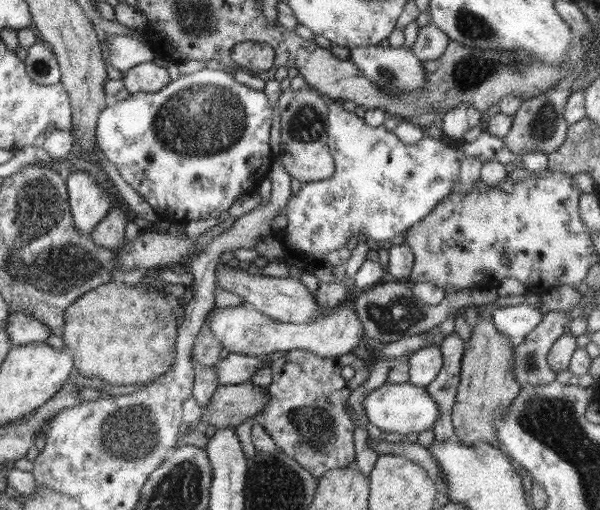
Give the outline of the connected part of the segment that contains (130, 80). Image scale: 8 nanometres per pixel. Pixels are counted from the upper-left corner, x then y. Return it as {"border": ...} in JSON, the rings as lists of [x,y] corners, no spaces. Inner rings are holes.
{"border":[[[153,61],[139,63],[139,65],[126,71],[123,77],[125,89],[134,95],[138,92],[159,91],[170,81],[167,68],[155,64]]]}

